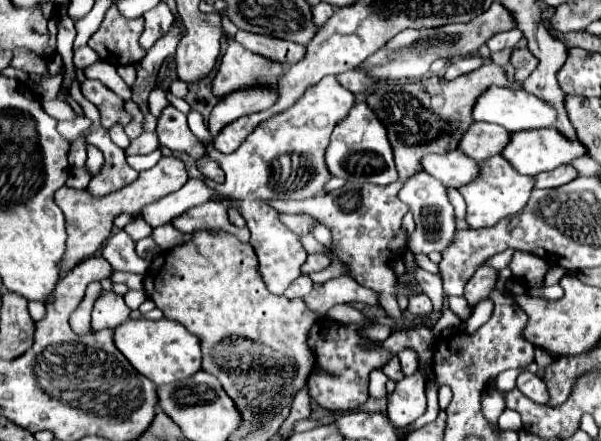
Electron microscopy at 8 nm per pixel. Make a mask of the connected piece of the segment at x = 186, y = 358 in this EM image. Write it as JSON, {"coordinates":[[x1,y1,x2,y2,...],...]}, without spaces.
{"coordinates":[[126,320,114,328,114,344,126,360,156,386,186,380,200,370,200,342,180,322,174,320]]}

